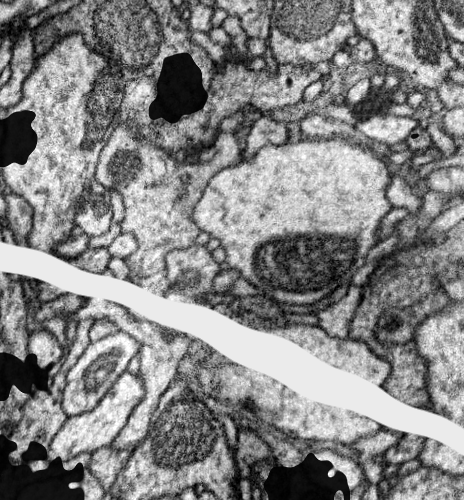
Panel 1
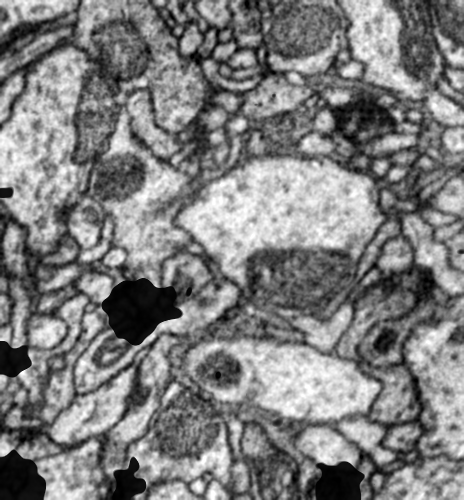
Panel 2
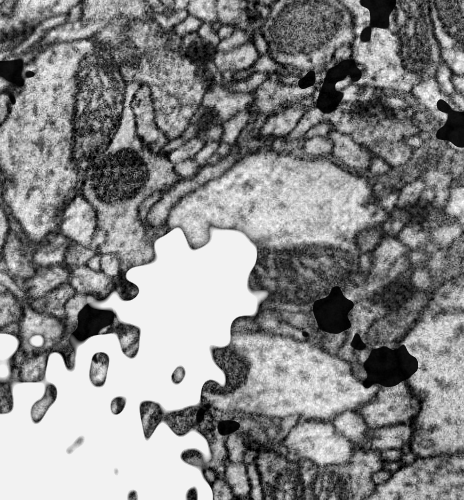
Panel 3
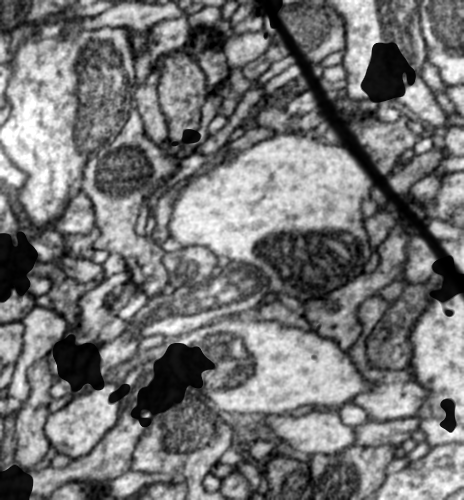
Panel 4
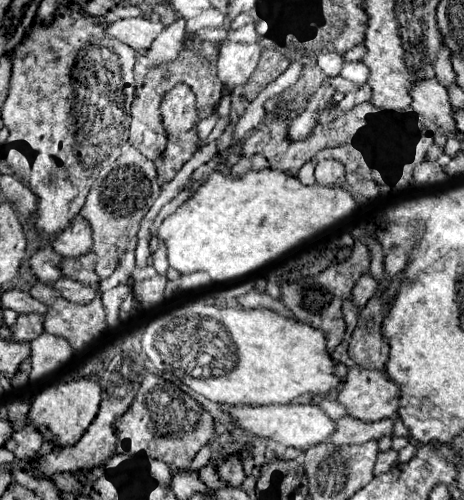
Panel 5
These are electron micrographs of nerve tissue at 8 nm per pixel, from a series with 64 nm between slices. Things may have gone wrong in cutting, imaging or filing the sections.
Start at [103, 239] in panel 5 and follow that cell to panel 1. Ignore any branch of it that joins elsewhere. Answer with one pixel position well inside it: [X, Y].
[157, 194]

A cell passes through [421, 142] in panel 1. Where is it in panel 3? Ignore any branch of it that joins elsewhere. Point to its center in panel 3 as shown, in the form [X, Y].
[379, 133]

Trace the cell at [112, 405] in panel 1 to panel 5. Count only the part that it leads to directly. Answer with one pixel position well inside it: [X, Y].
[63, 415]

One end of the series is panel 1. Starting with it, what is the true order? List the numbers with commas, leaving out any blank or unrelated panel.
1, 2, 3, 4, 5

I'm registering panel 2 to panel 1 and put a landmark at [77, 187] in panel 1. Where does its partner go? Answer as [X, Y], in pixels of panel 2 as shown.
[71, 203]

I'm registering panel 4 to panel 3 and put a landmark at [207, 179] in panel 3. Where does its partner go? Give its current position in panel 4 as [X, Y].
[219, 169]

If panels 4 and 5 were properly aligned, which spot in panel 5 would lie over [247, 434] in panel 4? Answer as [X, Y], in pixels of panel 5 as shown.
[235, 424]

